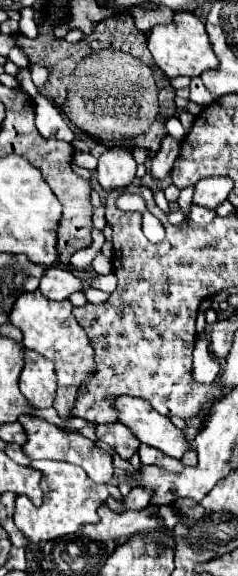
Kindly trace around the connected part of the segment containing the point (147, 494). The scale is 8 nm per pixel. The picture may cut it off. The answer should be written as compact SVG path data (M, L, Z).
M132 487L130 495L128 495L126 499L122 499L122 501L118 501L116 511L126 511L128 507L130 507L130 509L136 509L136 511L146 509L148 503L150 503L150 497L152 497L152 491L150 491L150 489L144 489L144 487Z

